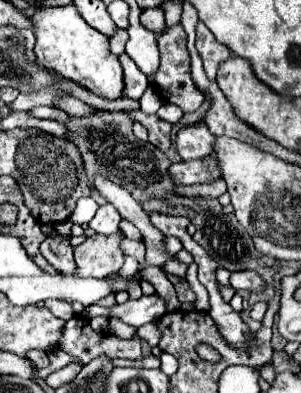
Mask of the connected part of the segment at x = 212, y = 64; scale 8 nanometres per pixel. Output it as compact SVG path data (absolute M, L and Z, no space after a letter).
M203 22L197 24L195 48L197 48L197 52L199 52L201 60L203 60L203 68L205 68L207 78L215 80L215 72L217 72L219 62L227 60L231 56L231 50L225 44L217 42L215 36L209 32L209 28Z

